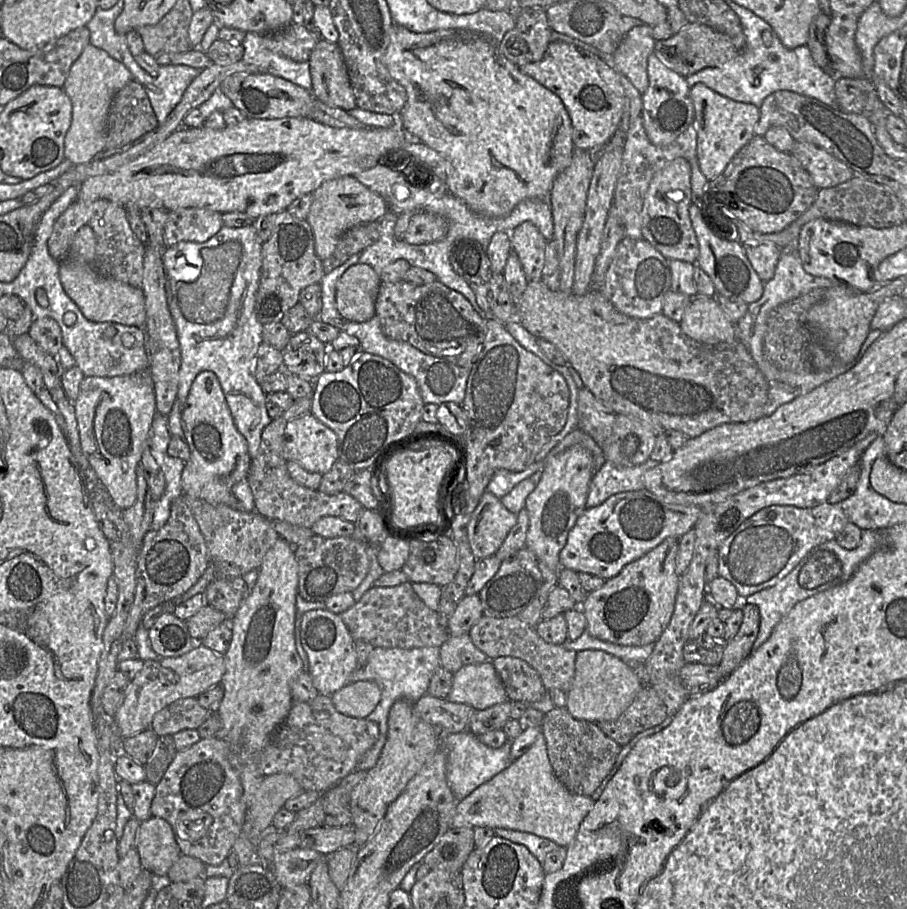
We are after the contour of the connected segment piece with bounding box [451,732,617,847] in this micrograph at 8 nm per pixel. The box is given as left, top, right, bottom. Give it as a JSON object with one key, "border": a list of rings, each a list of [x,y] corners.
{"border":[[[540,732],[527,752],[458,802],[451,828],[507,828],[548,838],[558,846],[567,847],[616,770],[612,769],[591,796],[576,795],[556,777],[548,757],[545,737]]]}

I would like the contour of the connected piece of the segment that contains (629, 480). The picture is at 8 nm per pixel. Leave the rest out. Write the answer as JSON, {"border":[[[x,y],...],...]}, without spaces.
{"border":[[[648,459],[637,466],[619,466],[605,461],[593,474],[587,494],[586,507],[596,507],[609,497],[621,492],[644,489],[644,474],[659,463]]]}

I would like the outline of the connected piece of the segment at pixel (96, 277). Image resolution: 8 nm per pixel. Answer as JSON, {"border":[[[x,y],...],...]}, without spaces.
{"border":[[[89,226],[76,234],[66,261],[60,265],[60,281],[65,293],[76,303],[84,317],[92,322],[112,322],[144,328],[146,324],[145,297],[142,288],[99,275],[92,267],[96,237]]]}

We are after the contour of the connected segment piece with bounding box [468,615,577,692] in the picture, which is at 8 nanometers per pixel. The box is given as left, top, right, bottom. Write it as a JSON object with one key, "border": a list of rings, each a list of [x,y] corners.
{"border":[[[483,615],[468,633],[474,645],[492,660],[501,656],[513,656],[524,660],[540,675],[546,690],[560,689],[567,692],[575,674],[577,651],[569,650],[562,644],[552,644],[543,640],[532,628],[518,616],[496,618]]]}

